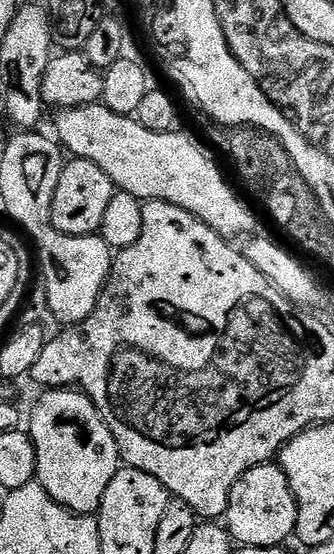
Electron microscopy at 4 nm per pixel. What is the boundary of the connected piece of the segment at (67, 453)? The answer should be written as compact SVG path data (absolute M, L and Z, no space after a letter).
M75 388L49 389L39 395L40 402L32 413L32 429L30 428L30 436L36 448L35 480L71 513L95 514L102 503L102 495L106 495L106 487L110 487L110 479L114 479L114 475L122 467L114 435L110 427L106 427L92 400Z

